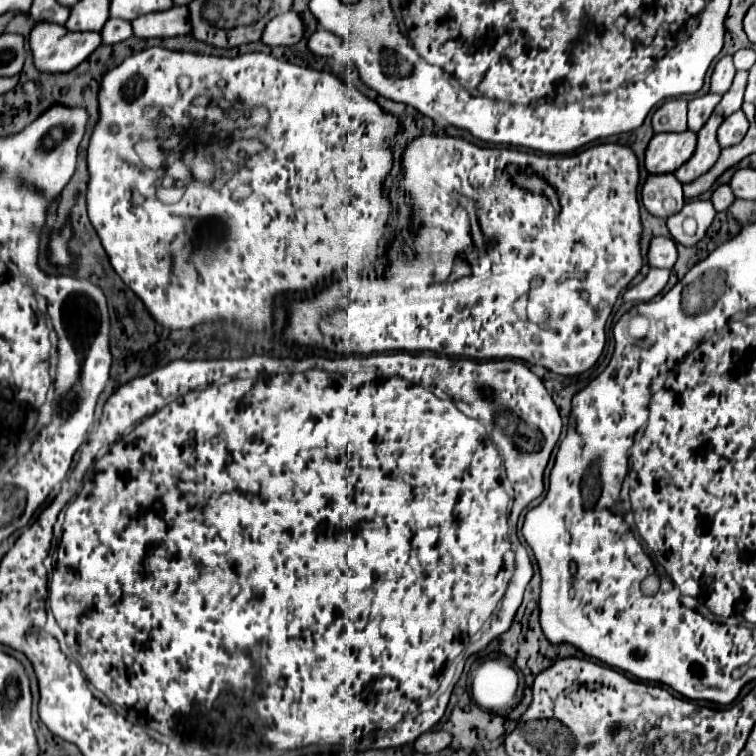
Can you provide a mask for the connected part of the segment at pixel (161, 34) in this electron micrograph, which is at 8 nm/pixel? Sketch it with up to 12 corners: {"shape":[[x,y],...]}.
{"shape":[[188,6],[140,16],[138,38],[190,34]]}

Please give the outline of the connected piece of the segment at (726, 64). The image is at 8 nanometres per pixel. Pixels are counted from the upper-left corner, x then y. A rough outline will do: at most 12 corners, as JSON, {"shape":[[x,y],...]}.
{"shape":[[732,56],[720,58],[710,80],[710,92],[724,94],[736,68]]}

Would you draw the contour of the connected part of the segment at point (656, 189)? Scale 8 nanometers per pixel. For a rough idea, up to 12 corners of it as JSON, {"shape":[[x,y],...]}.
{"shape":[[674,174],[648,176],[642,202],[654,216],[682,210],[682,184]]}

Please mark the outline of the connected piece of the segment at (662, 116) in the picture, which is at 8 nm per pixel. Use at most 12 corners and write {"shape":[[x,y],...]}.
{"shape":[[684,98],[666,100],[652,114],[654,132],[684,132]]}

